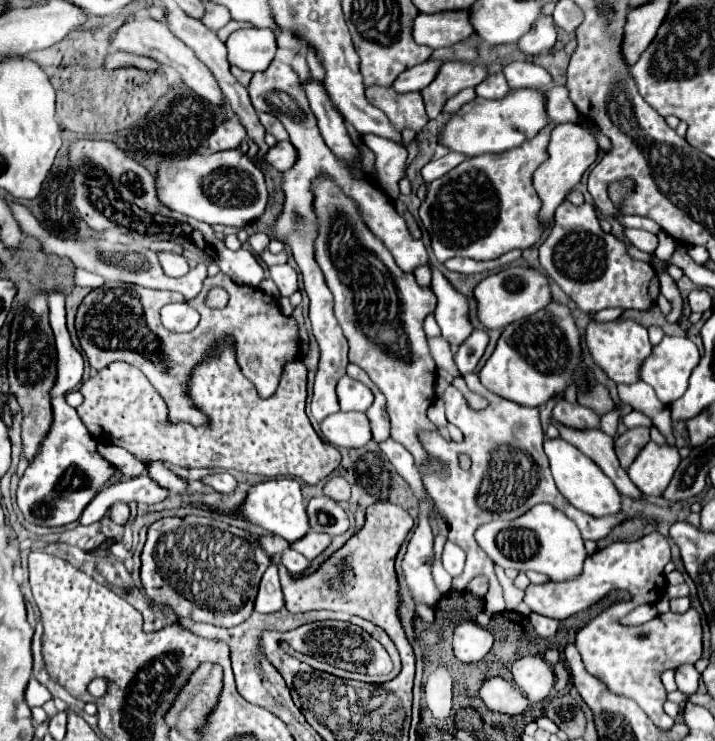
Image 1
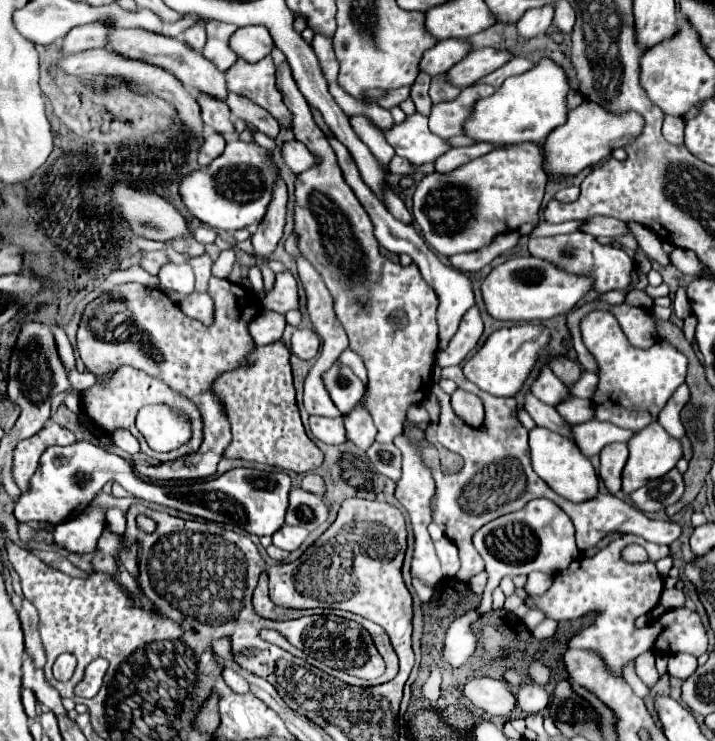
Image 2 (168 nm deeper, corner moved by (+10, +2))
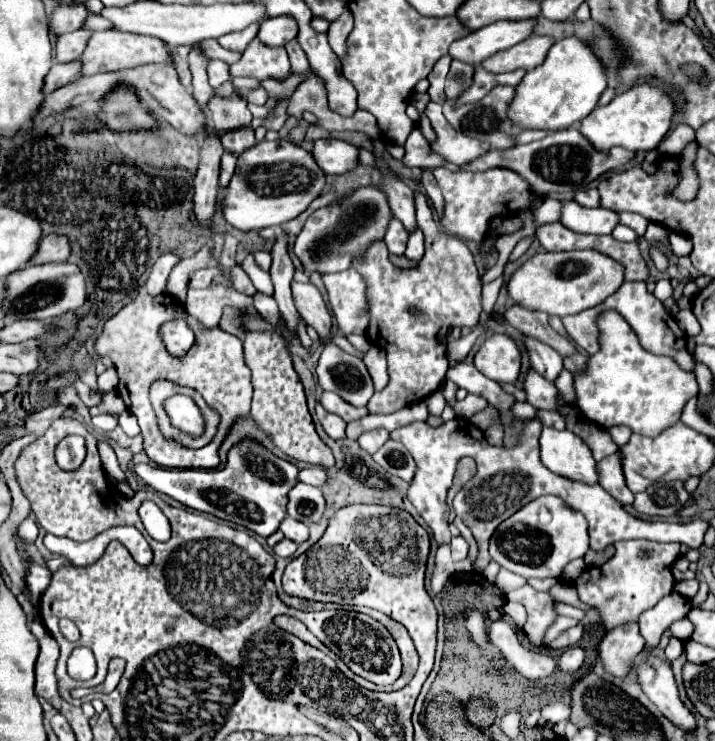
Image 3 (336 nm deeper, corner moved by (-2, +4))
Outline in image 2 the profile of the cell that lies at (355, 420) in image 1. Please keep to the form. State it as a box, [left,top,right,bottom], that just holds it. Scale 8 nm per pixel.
[310,416,348,444]

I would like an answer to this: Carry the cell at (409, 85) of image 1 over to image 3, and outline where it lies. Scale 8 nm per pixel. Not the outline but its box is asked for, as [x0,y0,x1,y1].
[450,18,536,66]

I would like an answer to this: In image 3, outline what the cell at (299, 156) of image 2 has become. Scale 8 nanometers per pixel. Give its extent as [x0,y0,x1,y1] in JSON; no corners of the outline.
[312,140,360,174]

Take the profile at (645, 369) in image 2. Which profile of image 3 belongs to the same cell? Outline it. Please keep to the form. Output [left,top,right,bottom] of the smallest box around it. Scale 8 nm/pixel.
[574,312,698,436]

